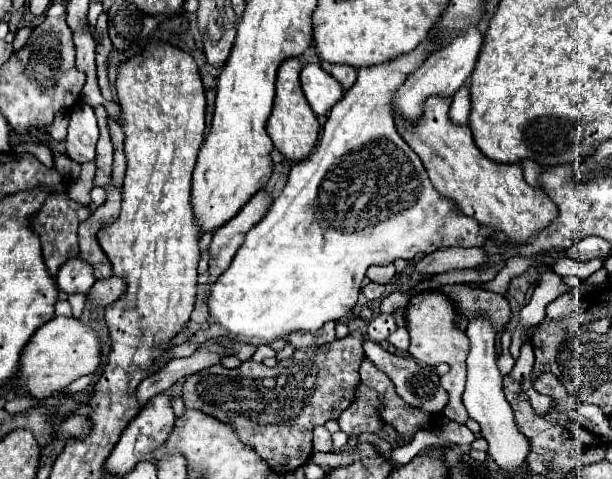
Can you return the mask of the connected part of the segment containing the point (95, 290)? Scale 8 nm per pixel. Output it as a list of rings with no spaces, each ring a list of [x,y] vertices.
[[[111,276],[109,280],[99,280],[87,294],[87,298],[97,306],[113,304],[125,292],[125,280],[119,276]]]

